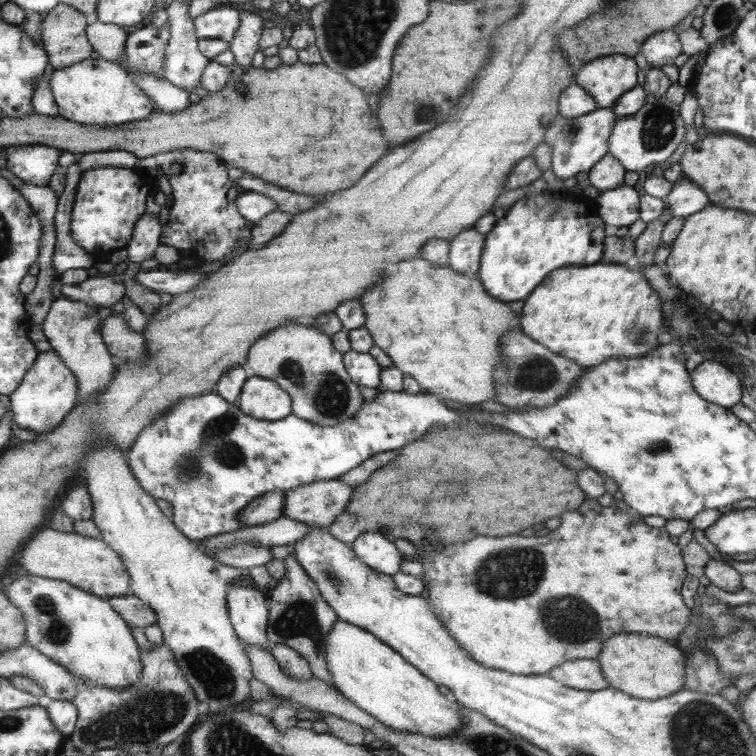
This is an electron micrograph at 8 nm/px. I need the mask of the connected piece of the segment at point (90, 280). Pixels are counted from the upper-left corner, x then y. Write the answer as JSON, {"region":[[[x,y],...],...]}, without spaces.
{"region":[[[108,276],[88,277],[80,284],[56,284],[56,294],[68,300],[94,305],[96,307],[111,307],[120,300],[126,301],[126,286],[121,281]]]}

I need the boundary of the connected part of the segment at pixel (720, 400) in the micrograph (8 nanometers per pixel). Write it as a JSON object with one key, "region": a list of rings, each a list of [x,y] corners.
{"region":[[[704,360],[694,369],[693,383],[696,391],[707,401],[729,409],[740,404],[742,384],[724,361]]]}

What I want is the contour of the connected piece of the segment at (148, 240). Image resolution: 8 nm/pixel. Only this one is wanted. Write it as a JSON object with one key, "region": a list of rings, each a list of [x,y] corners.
{"region":[[[146,212],[137,220],[132,240],[125,248],[128,252],[126,262],[144,262],[144,260],[154,257],[158,246],[161,246],[160,219],[156,214]]]}

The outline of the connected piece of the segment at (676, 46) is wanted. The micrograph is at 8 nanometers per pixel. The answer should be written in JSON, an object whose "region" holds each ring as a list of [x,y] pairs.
{"region":[[[671,29],[649,36],[641,48],[641,53],[650,66],[658,69],[660,66],[673,64],[683,52],[678,35]]]}

